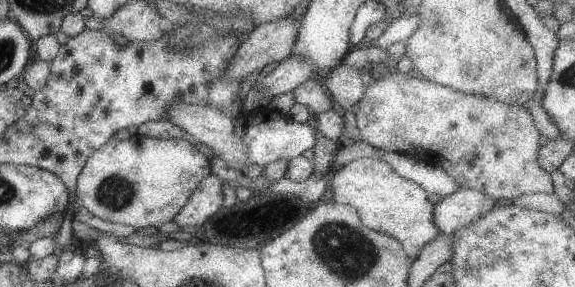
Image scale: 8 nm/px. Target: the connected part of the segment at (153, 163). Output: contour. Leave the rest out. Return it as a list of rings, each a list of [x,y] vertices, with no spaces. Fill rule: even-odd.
[[[132,135],[128,139],[112,137],[94,149],[76,177],[75,189],[71,197],[78,198],[78,205],[102,221],[130,225],[137,229],[147,227],[158,228],[160,225],[173,221],[176,213],[186,204],[196,185],[202,177],[211,173],[208,159],[192,147],[190,140],[148,138],[142,135]]]

